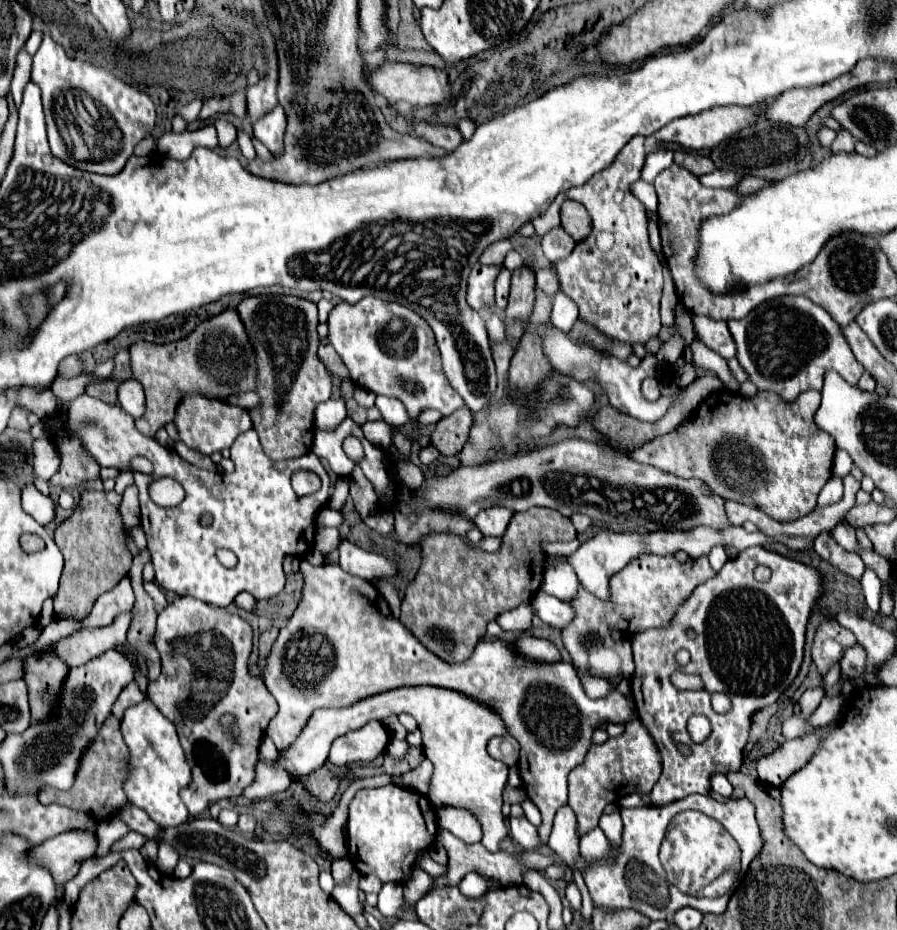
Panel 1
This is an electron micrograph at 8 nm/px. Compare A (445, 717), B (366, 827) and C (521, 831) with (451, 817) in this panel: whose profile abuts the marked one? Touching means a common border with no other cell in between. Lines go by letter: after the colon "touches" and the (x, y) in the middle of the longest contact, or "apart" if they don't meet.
A: touches (466, 811)
B: touches (436, 819)
C: apart

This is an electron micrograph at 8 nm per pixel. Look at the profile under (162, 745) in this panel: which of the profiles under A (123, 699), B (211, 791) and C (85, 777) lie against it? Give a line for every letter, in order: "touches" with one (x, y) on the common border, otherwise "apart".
A: touches (131, 705)
B: touches (183, 752)
C: touches (124, 761)

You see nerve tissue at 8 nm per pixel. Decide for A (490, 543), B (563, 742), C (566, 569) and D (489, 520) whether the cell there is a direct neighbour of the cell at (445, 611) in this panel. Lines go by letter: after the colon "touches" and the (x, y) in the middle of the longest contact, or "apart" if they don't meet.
A: touches (485, 551)
B: touches (431, 651)
C: touches (543, 579)
D: touches (508, 524)

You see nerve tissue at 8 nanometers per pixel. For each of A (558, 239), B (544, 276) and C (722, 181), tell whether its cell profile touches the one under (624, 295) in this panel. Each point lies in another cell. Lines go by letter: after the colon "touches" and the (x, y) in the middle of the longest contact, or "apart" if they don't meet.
A: touches (566, 257)
B: touches (556, 276)
C: apart

